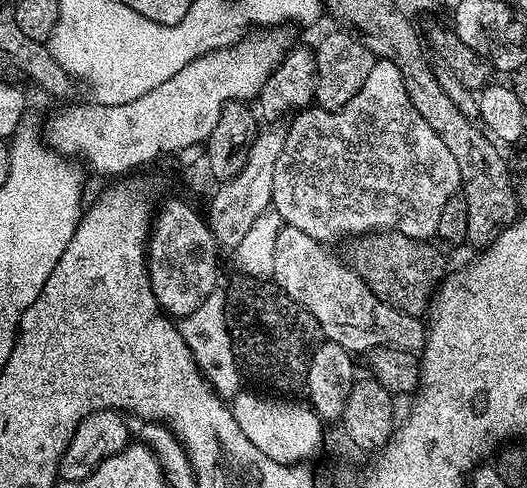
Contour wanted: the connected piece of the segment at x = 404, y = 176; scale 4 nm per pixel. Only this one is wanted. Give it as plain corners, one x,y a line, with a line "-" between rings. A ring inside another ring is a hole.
377,59
371,73
367,73
367,81
363,81
363,89
359,89
359,93
355,93
355,97
351,97
351,101
347,101
347,105
343,105
337,111
328,111
322,107
310,105
296,112
292,119
293,124
288,124
285,133
283,153
279,153
279,157
275,161
275,185
273,186
271,204
272,210
278,211
288,226
303,229
303,233
322,241
330,241
329,239
345,241
350,237
368,235
370,231
379,230
398,231
412,239
426,241
432,240
436,236
439,229
439,213
443,213
443,204
451,201
462,190
459,165
455,161
455,153
451,153
451,149
447,149
447,145
443,145
443,137
439,137
435,133
435,129
431,129
431,125
427,125
427,121
423,121
423,117
419,117
419,113
415,113
415,109
407,97
407,89
403,89
403,77
391,61

